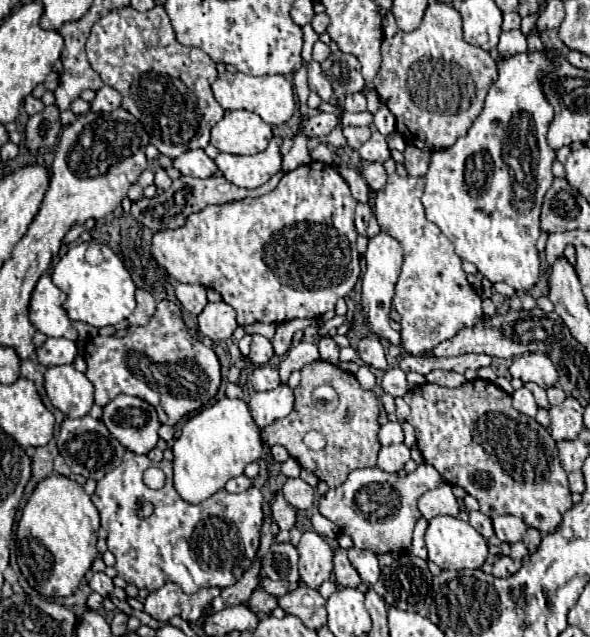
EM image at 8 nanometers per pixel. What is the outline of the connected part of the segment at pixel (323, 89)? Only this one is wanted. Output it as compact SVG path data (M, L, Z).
M309 61L307 63L307 73L309 73L309 89L315 91L323 101L329 101L329 103L337 103L333 99L333 89L331 89L331 83L327 81L327 77L323 77L323 71L321 71L321 65L317 61Z

